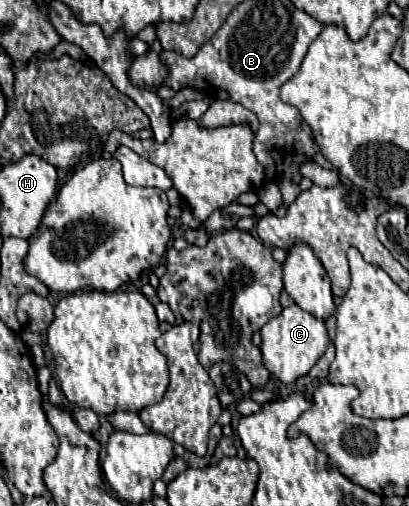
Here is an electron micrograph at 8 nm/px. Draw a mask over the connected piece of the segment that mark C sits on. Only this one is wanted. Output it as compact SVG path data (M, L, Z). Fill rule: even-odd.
M296 303L286 307L278 317L272 317L262 329L262 359L266 369L276 375L282 383L294 383L298 377L306 375L316 361L324 355L330 345L326 323L312 313L300 309Z

